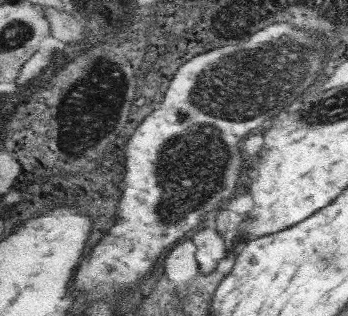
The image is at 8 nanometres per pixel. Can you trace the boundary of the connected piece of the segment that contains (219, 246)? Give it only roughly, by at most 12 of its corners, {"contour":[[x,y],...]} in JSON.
{"contour":[[211,227],[195,233],[196,256],[206,274],[227,254],[225,239]]}

